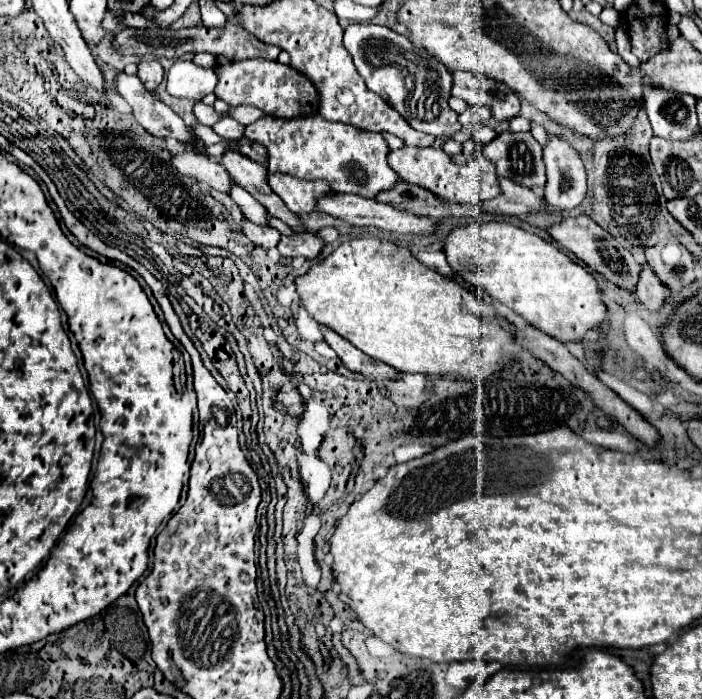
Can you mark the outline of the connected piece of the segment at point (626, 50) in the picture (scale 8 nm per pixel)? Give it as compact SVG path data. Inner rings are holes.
M616 27L616 45L618 45L618 53L626 59L626 63L628 63L628 65L642 65L636 57L632 57L630 41L628 41L626 33L622 31L622 27Z

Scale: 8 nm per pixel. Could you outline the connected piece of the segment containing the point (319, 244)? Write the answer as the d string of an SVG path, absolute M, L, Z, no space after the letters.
M306 231L306 233L292 233L290 237L280 237L278 251L282 257L306 257L316 259L320 249L324 247L324 241L320 241L318 233Z

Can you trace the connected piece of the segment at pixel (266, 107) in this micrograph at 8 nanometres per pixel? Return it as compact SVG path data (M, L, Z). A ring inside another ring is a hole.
M246 59L222 65L216 69L216 73L218 73L218 85L214 93L218 95L218 99L230 105L252 105L258 107L262 113L284 119L312 115L318 111L318 93L314 85L308 81L308 77L300 75L290 65L282 65L278 61L268 59Z

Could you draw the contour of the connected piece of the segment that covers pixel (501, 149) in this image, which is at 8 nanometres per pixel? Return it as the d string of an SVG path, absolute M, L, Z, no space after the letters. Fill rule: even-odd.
M500 133L492 143L488 143L482 149L482 155L488 157L496 165L496 173L500 177L508 177L518 185L526 187L544 187L546 175L544 175L544 163L542 163L542 147L530 133Z

